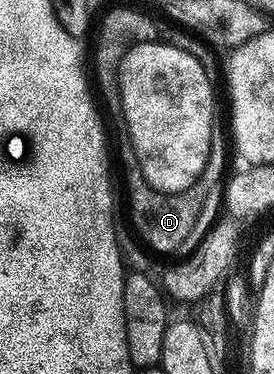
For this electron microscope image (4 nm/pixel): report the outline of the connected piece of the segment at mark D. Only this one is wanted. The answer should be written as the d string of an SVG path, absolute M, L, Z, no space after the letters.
M221 149L211 154L213 161L207 159L206 163L209 173L203 173L205 177L199 175L197 182L182 193L161 193L147 184L145 177L137 177L137 173L133 173L133 189L127 193L129 213L133 216L132 228L154 254L170 253L173 259L187 257L197 251L213 229L222 202L217 197L217 189L225 192L227 171L221 167Z

